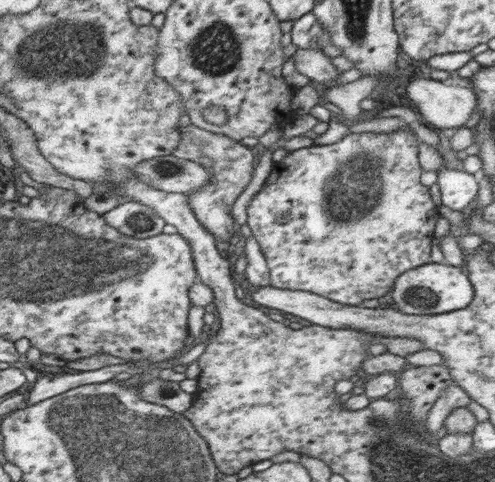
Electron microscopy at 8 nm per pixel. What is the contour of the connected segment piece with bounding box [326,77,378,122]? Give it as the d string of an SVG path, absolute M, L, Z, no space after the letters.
M363 77L350 84L326 89L326 101L342 110L345 121L355 122L362 112L360 103L365 98L372 97L377 89L376 77Z

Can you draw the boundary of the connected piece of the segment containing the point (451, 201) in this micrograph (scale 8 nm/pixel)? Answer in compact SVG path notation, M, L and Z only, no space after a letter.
M442 169L437 174L442 204L450 210L468 214L478 197L479 176L463 169Z

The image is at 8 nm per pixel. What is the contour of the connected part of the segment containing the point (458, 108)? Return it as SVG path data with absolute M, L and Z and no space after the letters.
M418 78L418 80L412 81L414 82L406 81L402 91L405 91L404 93L408 101L416 104L416 108L418 108L426 124L434 125L434 127L442 131L450 132L451 130L464 127L466 121L475 113L477 96L472 89L446 86L443 82L426 80L426 78Z

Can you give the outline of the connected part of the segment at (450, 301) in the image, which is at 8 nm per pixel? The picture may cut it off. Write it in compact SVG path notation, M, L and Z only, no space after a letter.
M429 262L403 272L393 284L392 298L398 310L411 315L435 315L460 311L474 298L474 289L469 276L462 267Z

